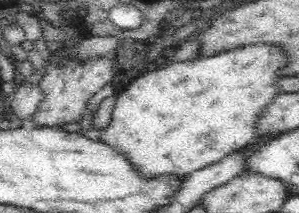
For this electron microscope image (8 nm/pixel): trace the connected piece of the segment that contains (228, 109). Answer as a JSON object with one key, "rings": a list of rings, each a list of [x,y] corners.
{"rings":[[[251,45],[251,47],[243,47],[239,51],[225,51],[221,55],[213,55],[213,57],[197,57],[197,59],[187,61],[173,61],[167,63],[154,71],[147,71],[139,76],[135,81],[130,83],[129,87],[117,95],[113,111],[111,111],[111,121],[105,127],[100,139],[98,140],[105,145],[109,145],[111,149],[115,149],[119,155],[123,155],[127,159],[129,169],[139,178],[145,178],[147,182],[153,182],[155,178],[175,177],[185,178],[186,175],[197,171],[198,169],[210,166],[212,163],[221,161],[226,155],[237,152],[241,147],[246,147],[253,141],[252,136],[255,135],[255,117],[259,115],[259,111],[267,105],[267,101],[273,99],[278,93],[275,90],[275,81],[279,79],[279,74],[275,71],[279,69],[279,63],[283,63],[283,57],[279,54],[279,50],[268,45]]]}

